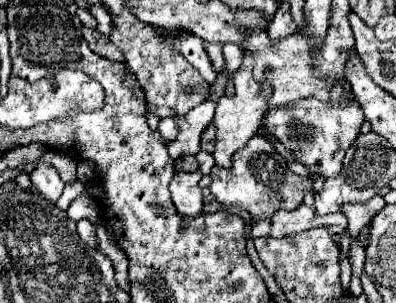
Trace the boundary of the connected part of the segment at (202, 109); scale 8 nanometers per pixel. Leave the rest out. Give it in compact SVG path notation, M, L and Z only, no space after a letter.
M205 100L177 120L179 134L173 142L167 144L171 160L179 160L187 154L195 156L199 152L199 136L213 122L213 112L215 112L215 102Z

